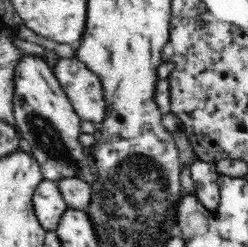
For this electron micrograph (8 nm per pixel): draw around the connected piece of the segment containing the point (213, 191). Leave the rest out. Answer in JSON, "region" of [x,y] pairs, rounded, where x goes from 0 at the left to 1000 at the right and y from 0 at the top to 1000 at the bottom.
{"region":[[[786,644],[774,672],[766,676],[774,725],[790,753],[790,794],[819,838],[867,870],[879,862],[879,834],[887,814],[887,761],[883,761],[883,717],[887,704],[875,696],[863,664],[810,652],[810,644]]]}

